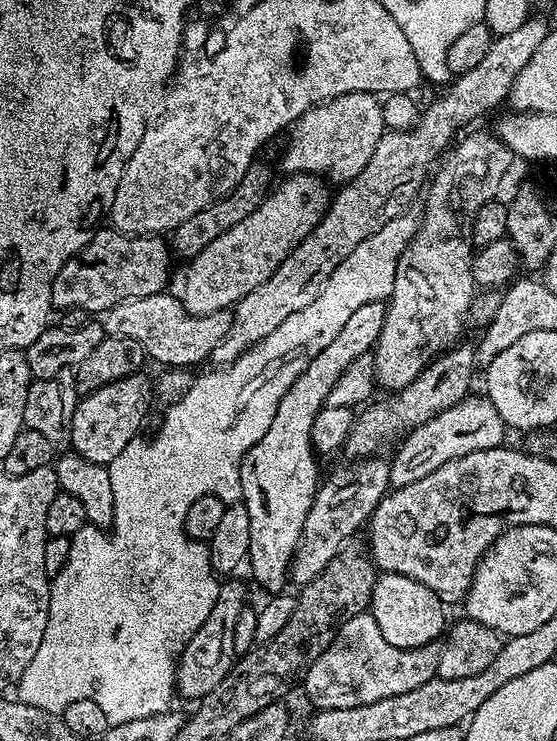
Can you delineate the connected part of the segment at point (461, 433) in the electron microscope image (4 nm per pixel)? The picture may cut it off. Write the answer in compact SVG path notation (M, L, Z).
M469 394L462 402L450 406L450 410L442 410L442 414L430 418L430 422L422 422L422 426L412 429L399 441L395 449L397 452L390 456L392 488L401 488L410 482L418 482L418 478L434 474L438 466L446 466L446 462L454 462L454 458L462 458L478 450L498 448L505 443L506 425L502 414L494 410L494 402L490 402L487 395L476 395Z

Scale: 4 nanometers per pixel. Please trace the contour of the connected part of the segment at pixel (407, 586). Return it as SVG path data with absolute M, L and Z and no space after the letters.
M380 572L377 575L370 611L374 622L378 622L378 630L382 630L382 638L386 638L390 646L421 648L427 644L435 644L446 628L444 601L436 597L434 590L403 574Z

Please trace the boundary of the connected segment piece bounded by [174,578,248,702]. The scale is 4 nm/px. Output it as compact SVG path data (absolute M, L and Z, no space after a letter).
M228 578L223 581L218 590L218 602L214 602L214 610L206 617L206 622L198 626L198 630L189 640L183 641L178 652L178 661L174 669L174 688L188 700L199 702L204 699L222 678L232 669L238 657L234 650L234 626L238 622L238 614L246 606L244 600L248 592L244 589L244 584L240 580Z

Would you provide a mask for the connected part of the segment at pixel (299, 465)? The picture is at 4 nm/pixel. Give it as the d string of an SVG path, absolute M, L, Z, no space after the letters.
M381 301L366 302L359 310L354 310L350 322L342 326L338 338L326 346L306 366L306 370L286 390L282 402L278 402L278 414L270 422L270 430L250 446L250 450L240 463L240 477L244 491L242 503L250 516L250 546L246 559L247 567L252 567L252 576L268 591L280 594L285 591L284 583L290 580L290 569L294 550L300 541L302 526L306 526L306 514L316 497L316 489L322 483L320 468L316 465L318 453L312 447L311 426L328 399L334 382L342 378L342 370L354 362L354 358L367 356L375 349L382 334L387 307Z

